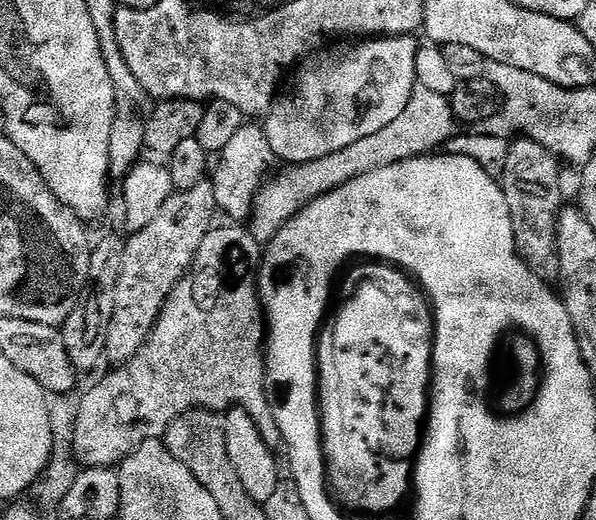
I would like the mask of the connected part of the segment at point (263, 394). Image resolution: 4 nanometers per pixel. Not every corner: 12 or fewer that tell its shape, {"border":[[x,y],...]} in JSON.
{"border":[[213,227],[148,341],[88,393],[73,454],[112,468],[182,414],[281,447],[262,245]]}

